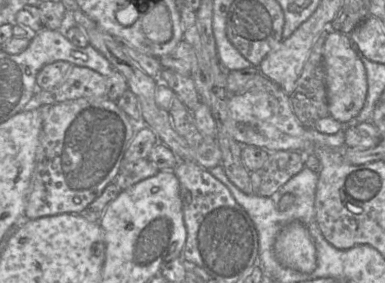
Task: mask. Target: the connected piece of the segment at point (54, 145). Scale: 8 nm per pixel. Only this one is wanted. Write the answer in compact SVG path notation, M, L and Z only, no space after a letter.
M108 97L79 98L41 108L42 130L25 215L37 219L63 213L80 214L118 176L138 124Z

